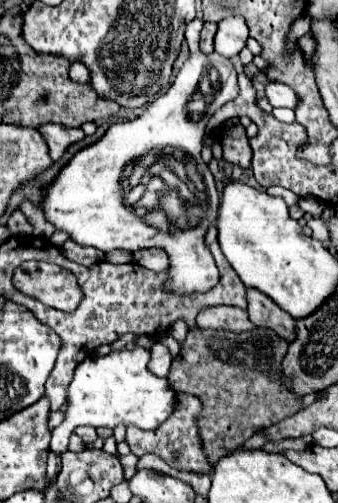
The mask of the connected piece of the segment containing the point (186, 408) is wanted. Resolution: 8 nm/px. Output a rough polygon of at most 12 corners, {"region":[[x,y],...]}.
{"region":[[201,400],[181,406],[157,430],[127,428],[135,456],[157,454],[167,464],[209,474],[199,440]]}

